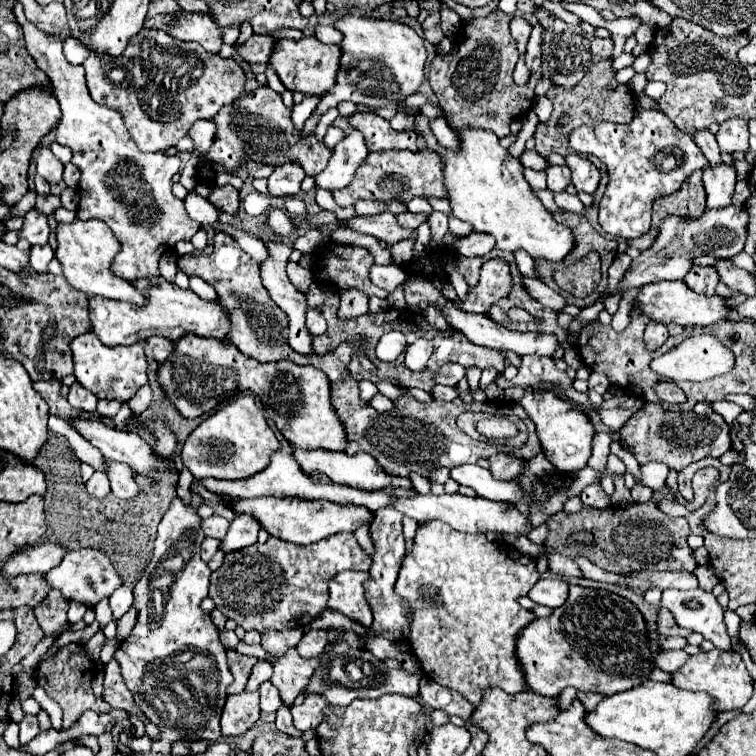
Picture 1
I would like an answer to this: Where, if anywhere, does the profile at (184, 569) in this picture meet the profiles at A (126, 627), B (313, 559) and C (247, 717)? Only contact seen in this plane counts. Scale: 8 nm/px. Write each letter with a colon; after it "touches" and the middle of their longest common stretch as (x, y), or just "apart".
A: touches (135, 624)
B: touches (208, 583)
C: touches (220, 717)

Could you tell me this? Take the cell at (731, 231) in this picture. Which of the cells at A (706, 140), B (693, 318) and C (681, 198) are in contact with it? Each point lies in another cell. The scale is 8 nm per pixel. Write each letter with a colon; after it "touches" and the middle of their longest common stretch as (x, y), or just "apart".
A: apart
B: touches (661, 280)
C: touches (679, 217)

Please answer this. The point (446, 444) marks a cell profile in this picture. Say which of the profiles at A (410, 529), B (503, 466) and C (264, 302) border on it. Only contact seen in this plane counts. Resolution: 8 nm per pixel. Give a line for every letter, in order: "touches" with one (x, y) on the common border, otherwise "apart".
A: apart
B: touches (499, 452)
C: touches (341, 380)

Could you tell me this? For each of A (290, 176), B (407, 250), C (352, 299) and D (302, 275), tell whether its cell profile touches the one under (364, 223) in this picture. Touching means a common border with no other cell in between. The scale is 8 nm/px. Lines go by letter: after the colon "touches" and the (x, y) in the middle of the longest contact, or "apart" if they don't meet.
A: apart
B: touches (402, 239)
C: apart
D: apart

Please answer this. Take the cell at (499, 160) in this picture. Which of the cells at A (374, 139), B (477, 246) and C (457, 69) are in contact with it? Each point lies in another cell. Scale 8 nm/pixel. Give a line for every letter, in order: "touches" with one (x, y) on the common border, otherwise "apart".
A: touches (418, 134)
B: touches (486, 233)
C: touches (481, 129)

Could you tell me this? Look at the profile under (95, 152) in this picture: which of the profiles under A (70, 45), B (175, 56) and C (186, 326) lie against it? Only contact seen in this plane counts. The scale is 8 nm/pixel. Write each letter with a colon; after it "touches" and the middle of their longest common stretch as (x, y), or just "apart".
A: touches (65, 56)
B: touches (119, 113)
C: touches (145, 277)

